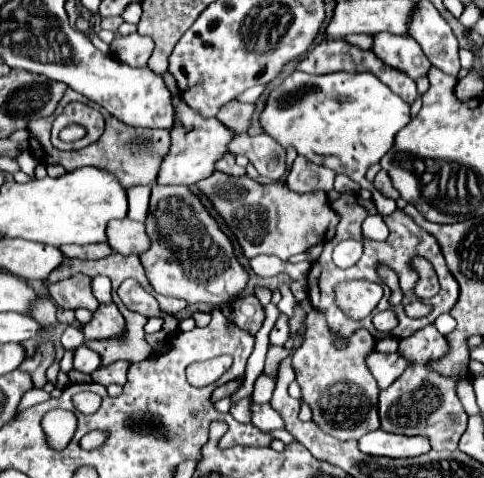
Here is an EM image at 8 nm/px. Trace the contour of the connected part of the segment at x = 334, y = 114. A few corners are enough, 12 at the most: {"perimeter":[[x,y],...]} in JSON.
{"perimeter":[[292,73],[262,127],[370,189],[410,121],[372,73]]}

